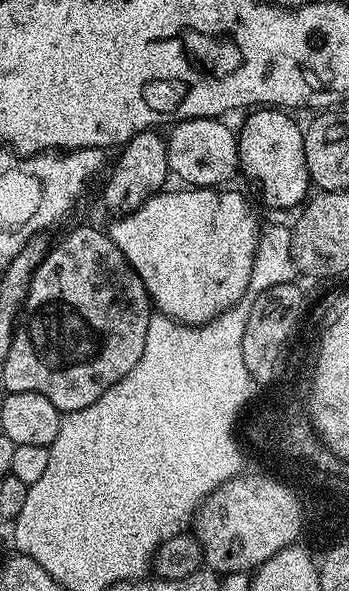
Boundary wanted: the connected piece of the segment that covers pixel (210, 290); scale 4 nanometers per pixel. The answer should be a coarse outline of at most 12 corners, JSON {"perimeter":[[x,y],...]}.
{"perimeter":[[157,192],[106,231],[153,309],[199,326],[248,296],[240,192]]}

